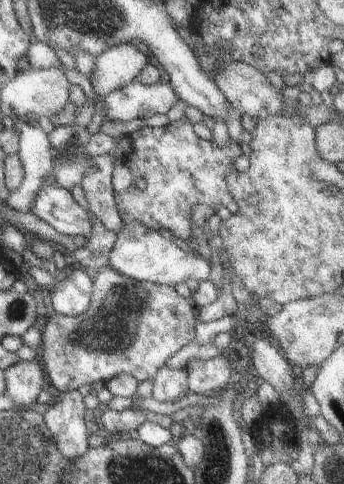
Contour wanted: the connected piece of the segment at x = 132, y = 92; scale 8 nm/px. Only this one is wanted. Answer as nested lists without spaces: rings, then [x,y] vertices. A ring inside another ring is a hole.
[[[129,82],[101,100],[104,119],[102,121],[123,122],[131,119],[151,117],[167,113],[180,98],[175,95],[169,82],[145,85]]]

